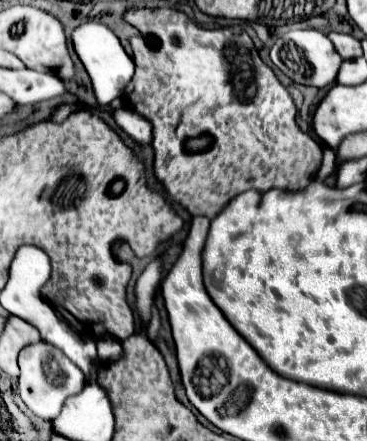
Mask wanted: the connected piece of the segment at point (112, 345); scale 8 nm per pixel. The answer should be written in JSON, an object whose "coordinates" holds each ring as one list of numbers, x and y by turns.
{"coordinates":[[104,338,98,342,98,356,102,360,118,360,122,354,124,354,124,350,122,350,122,344,118,340]]}

